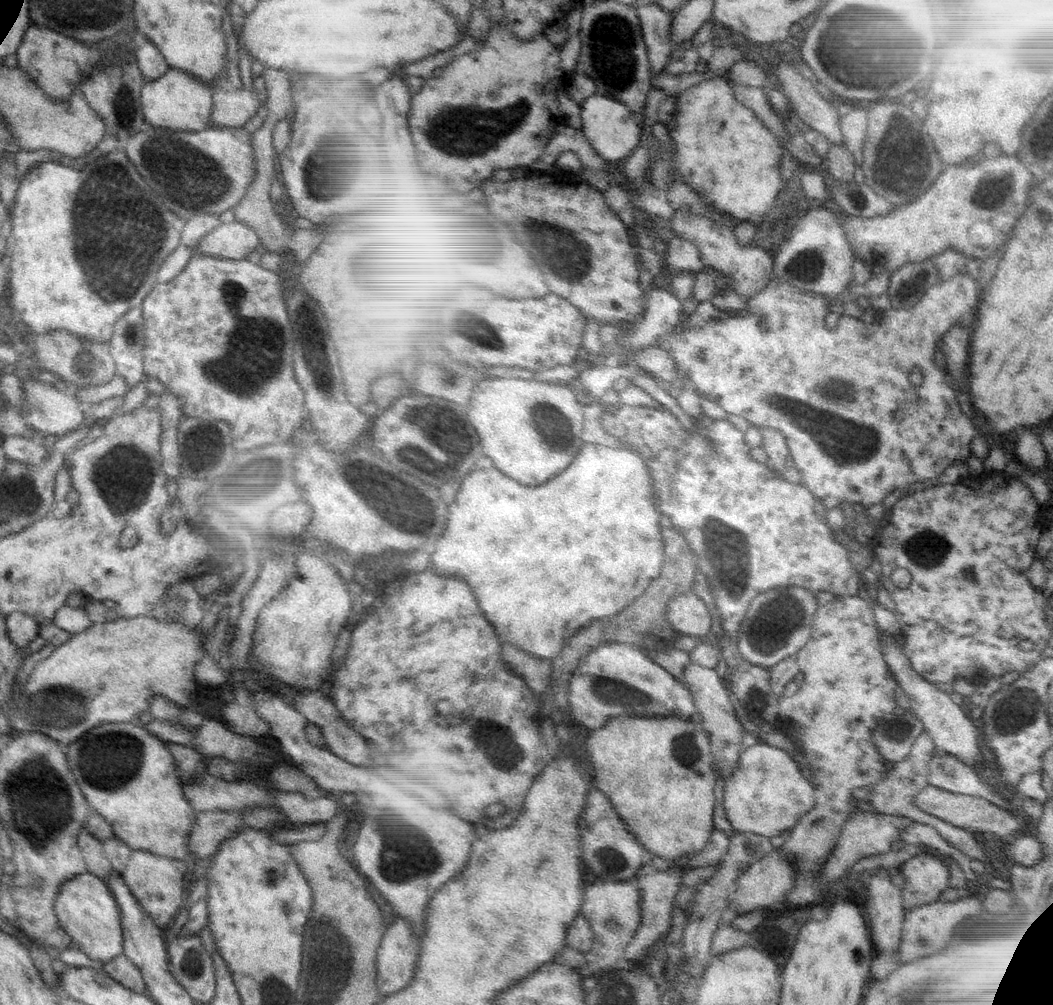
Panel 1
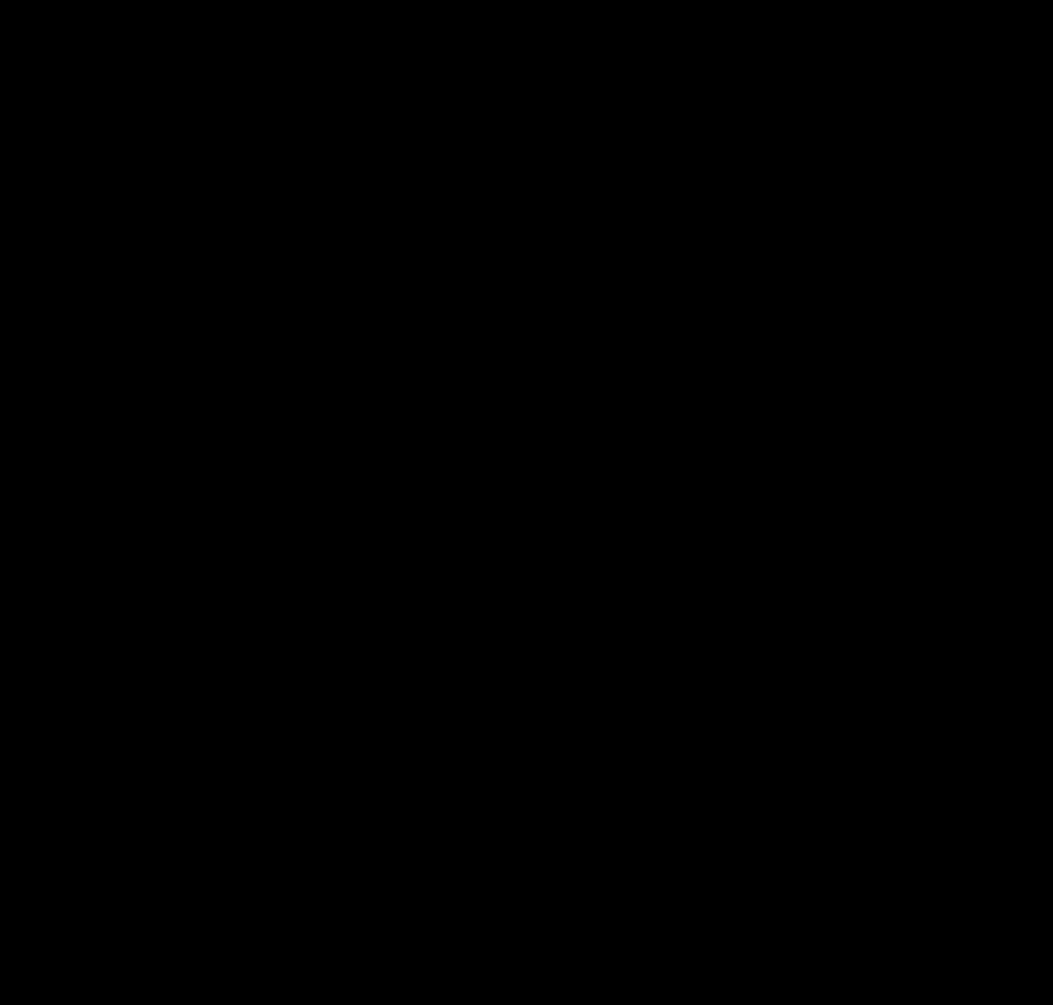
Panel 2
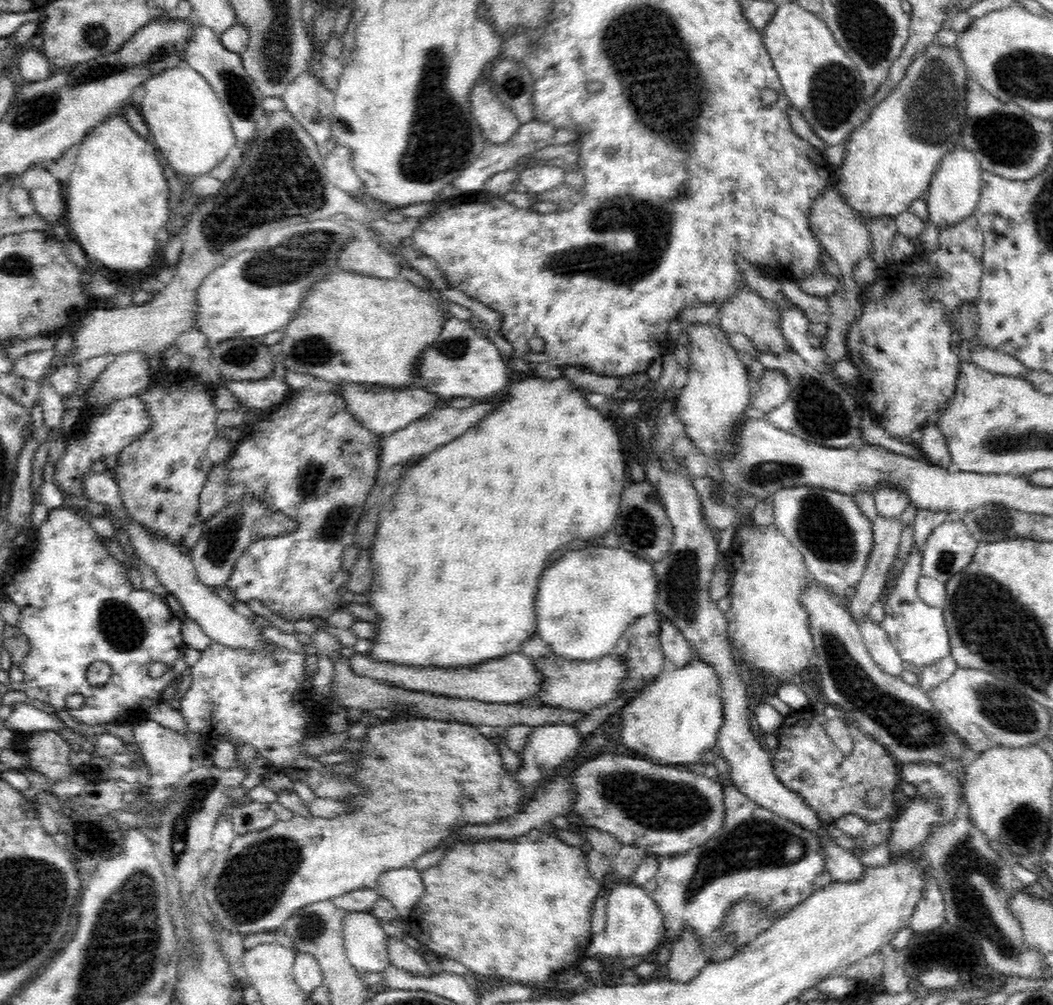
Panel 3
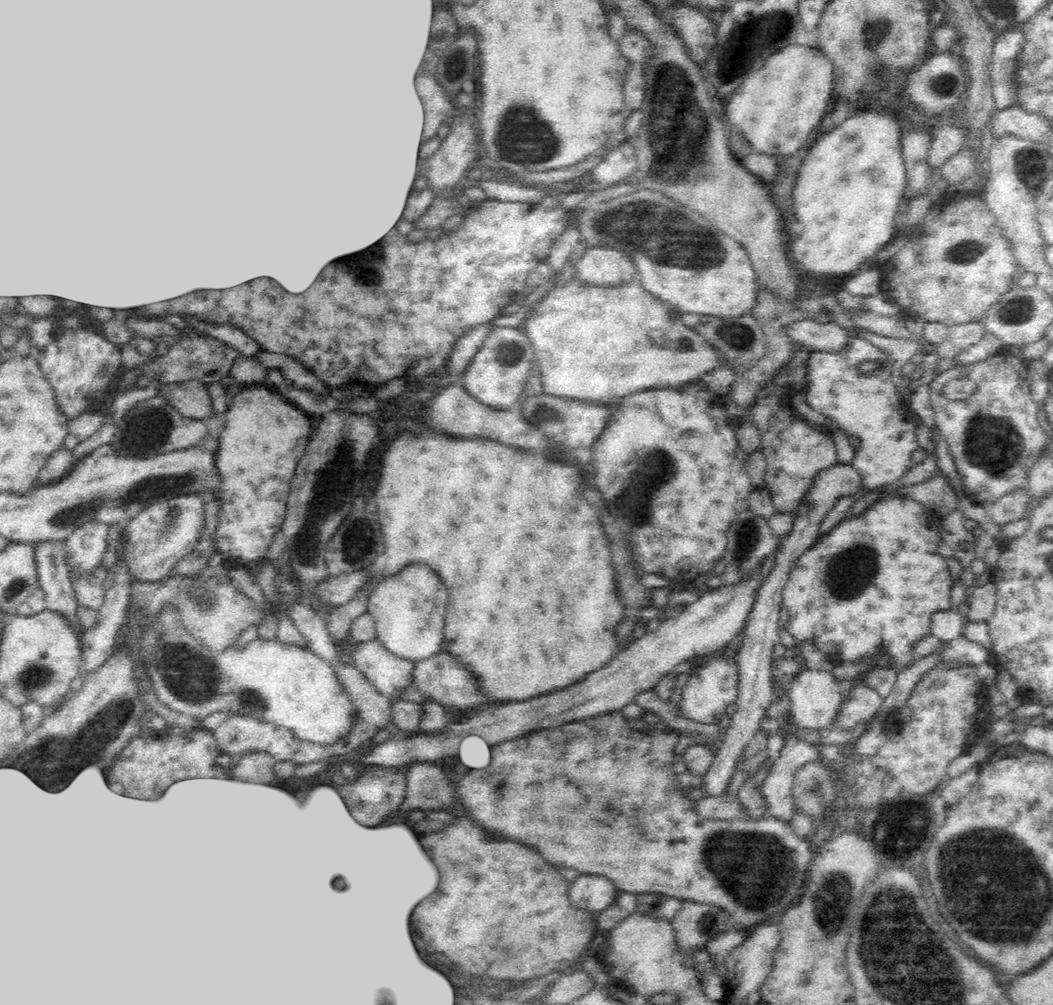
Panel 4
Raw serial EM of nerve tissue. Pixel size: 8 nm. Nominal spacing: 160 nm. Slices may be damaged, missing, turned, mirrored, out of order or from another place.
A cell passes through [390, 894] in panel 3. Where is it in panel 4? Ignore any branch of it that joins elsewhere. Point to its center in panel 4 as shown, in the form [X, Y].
[585, 892]

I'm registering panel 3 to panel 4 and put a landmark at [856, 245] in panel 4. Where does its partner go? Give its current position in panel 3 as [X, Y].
[122, 264]

